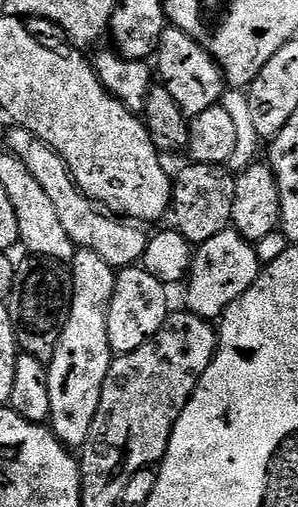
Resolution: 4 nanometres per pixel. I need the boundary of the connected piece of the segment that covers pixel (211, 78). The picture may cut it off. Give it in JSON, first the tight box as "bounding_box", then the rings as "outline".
{"bounding_box":[158,25,225,115],"outline":[[[168,25],[167,31],[164,32],[159,41],[158,58],[158,81],[165,88],[169,88],[169,93],[173,96],[173,100],[177,100],[183,115],[200,114],[205,112],[205,108],[213,108],[224,101],[223,86],[225,87],[225,79],[223,69],[215,63],[215,59],[204,46],[197,44],[197,40],[193,40],[185,32],[181,32],[175,26]]]}

